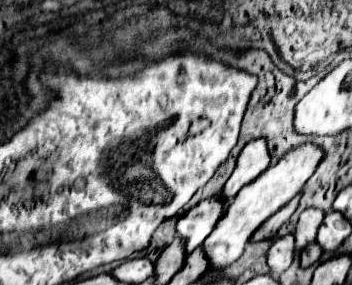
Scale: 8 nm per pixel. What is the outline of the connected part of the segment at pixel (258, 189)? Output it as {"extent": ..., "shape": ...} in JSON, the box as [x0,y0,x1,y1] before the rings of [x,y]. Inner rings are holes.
{"extent":[204,145,322,269],"shape":[[[300,145],[292,151],[288,151],[288,155],[284,155],[276,165],[268,167],[256,181],[252,181],[250,185],[246,185],[236,199],[232,199],[226,207],[226,213],[218,219],[214,231],[206,237],[204,247],[212,247],[212,255],[210,259],[210,267],[212,269],[222,269],[234,261],[238,261],[244,253],[244,247],[250,239],[250,235],[272,215],[276,213],[280,207],[284,207],[294,195],[300,193],[300,189],[304,187],[304,183],[310,179],[310,175],[314,173],[316,165],[322,159],[322,151],[316,145]]]}

